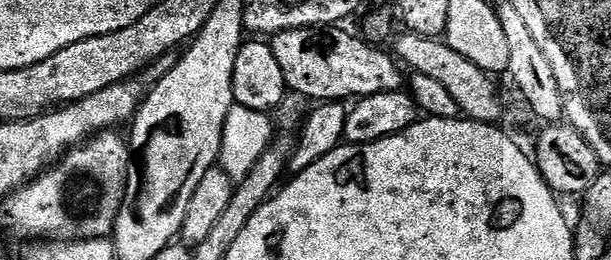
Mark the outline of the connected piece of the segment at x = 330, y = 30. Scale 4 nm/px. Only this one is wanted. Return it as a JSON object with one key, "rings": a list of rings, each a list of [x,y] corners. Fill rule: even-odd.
{"rings":[[[325,25],[322,27],[303,27],[279,31],[271,36],[270,46],[274,57],[278,57],[278,65],[282,65],[284,80],[288,91],[297,91],[312,101],[352,101],[357,97],[377,95],[380,91],[399,91],[405,86],[406,75],[401,64],[391,54],[388,55],[379,46],[365,41],[359,34],[351,35],[340,25]]]}

